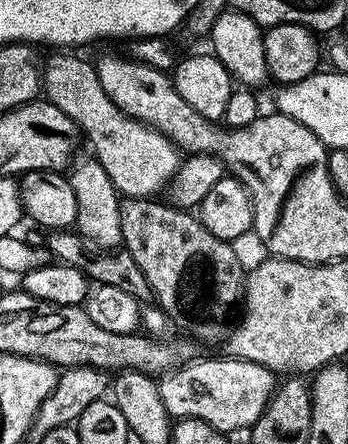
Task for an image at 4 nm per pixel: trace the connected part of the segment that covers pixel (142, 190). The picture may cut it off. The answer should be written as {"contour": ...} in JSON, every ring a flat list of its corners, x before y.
{"contour":[[52,52,48,58,48,63,42,66,42,90,46,95,46,100,51,106,57,108,65,114,68,119,80,127,83,137,92,141,92,146,96,149,96,158,100,161,99,169,108,174,109,179,116,187,117,191,124,198,147,198,151,199,156,190,156,181,159,178,172,180,178,171,178,161,176,162,177,147,172,145,168,138,165,138,159,131,153,130,144,125,143,122,135,122,128,118,106,96,106,92,100,83,100,77,95,65,90,61,83,62,76,52]]}

